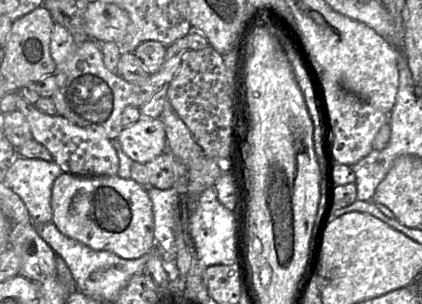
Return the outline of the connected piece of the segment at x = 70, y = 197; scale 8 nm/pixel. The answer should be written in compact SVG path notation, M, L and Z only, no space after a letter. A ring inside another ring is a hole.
M60 174L51 195L52 220L59 231L94 250L137 259L155 247L153 208L147 190L136 181L115 176Z

